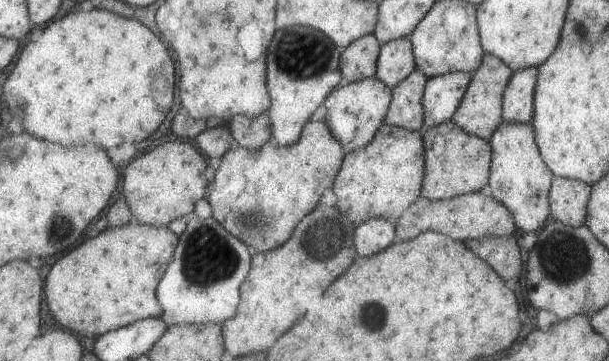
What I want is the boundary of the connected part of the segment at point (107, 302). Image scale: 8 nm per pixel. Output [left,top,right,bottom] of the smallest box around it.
[46,220,180,337]

